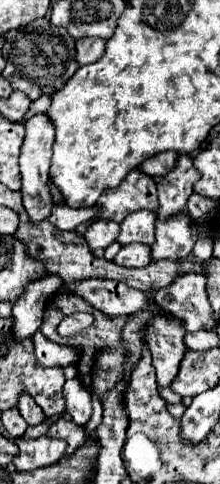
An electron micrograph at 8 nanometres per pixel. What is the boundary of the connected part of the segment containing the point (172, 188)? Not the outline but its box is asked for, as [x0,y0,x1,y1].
[158,155,200,219]

